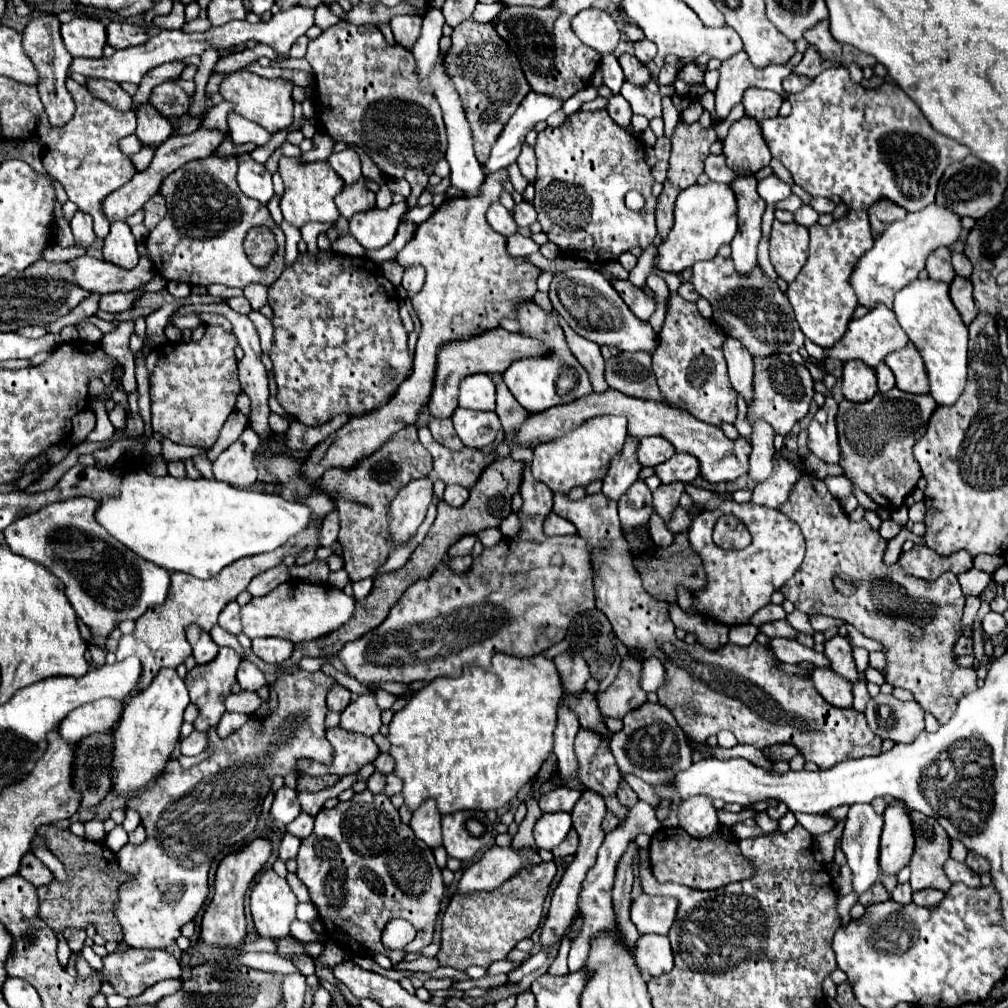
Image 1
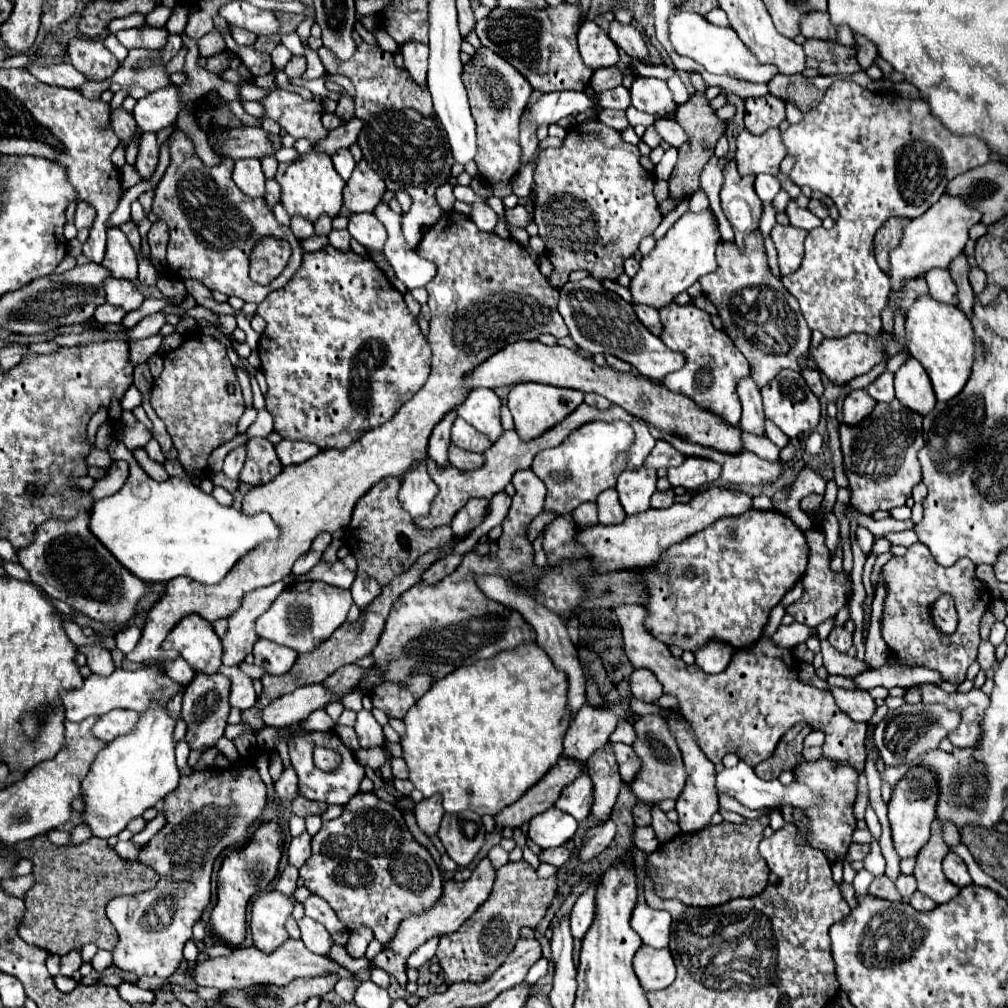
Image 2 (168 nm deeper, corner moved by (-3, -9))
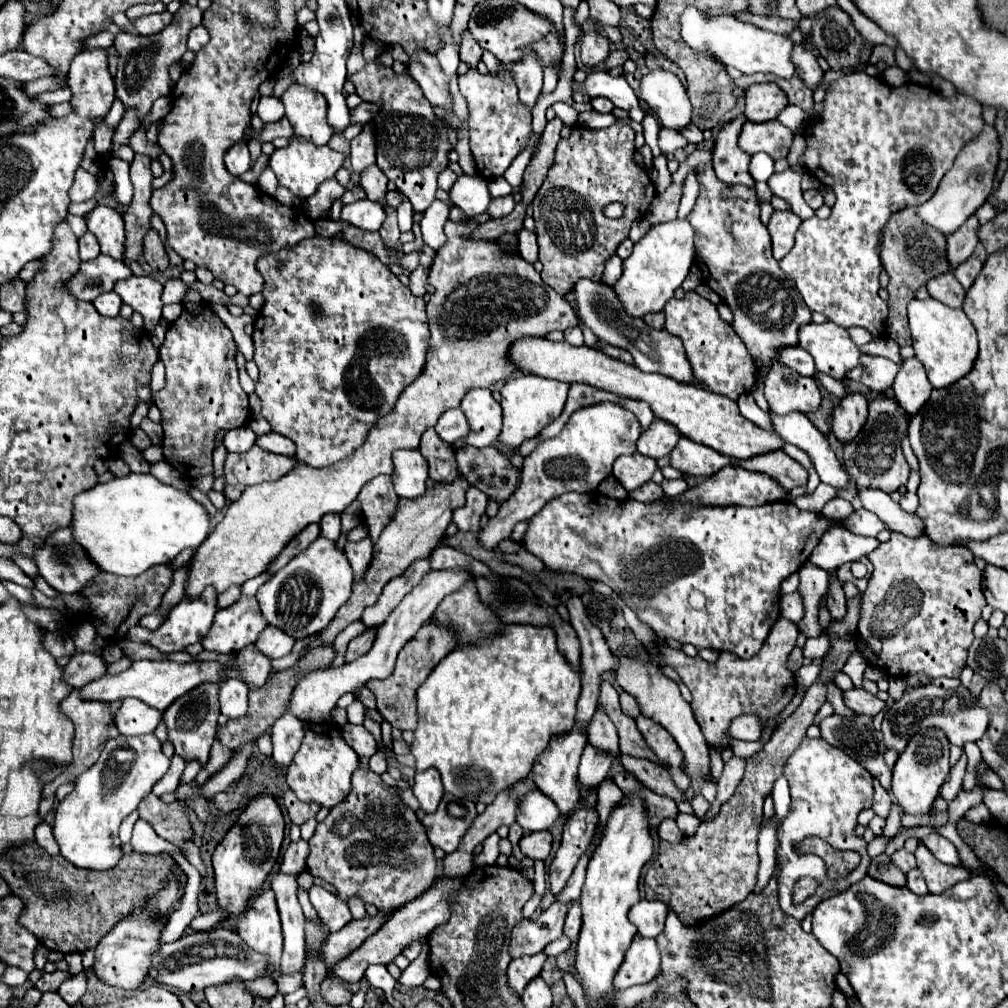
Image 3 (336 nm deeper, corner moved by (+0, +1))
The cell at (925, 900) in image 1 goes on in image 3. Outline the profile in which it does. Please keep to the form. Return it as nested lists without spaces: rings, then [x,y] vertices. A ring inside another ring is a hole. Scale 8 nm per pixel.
[[[917,868],[907,874],[907,888],[911,892],[915,892],[917,896],[925,896],[929,892],[927,890],[927,884],[925,884],[925,880],[923,880],[923,876],[921,876],[921,872]]]

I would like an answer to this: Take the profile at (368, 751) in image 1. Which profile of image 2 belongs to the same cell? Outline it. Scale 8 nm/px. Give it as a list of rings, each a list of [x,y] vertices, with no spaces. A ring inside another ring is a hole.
[[[328,730],[328,732],[308,732],[308,734],[296,734],[296,736],[290,736],[288,738],[288,750],[290,750],[290,760],[292,760],[292,766],[298,774],[298,792],[308,798],[308,800],[314,800],[314,802],[326,802],[326,804],[338,804],[338,806],[346,806],[350,802],[350,798],[354,794],[358,794],[360,790],[360,782],[364,778],[364,768],[360,766],[360,762],[356,760],[354,752],[348,750],[342,740],[338,738],[338,734],[334,730]],[[316,746],[324,746],[328,750],[336,750],[342,758],[340,766],[332,772],[324,772],[320,768],[314,766],[314,760],[312,760],[312,750]]]

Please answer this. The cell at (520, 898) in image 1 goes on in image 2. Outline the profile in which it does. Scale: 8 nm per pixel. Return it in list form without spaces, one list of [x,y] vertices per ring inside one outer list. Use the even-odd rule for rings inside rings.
[[[508,862],[496,872],[494,890],[488,896],[488,902],[468,918],[456,932],[440,938],[436,958],[442,966],[444,982],[450,986],[454,982],[484,982],[490,978],[498,966],[504,964],[512,952],[516,940],[520,938],[520,928],[534,928],[546,914],[552,898],[556,894],[556,878],[538,878],[536,870],[526,862]]]

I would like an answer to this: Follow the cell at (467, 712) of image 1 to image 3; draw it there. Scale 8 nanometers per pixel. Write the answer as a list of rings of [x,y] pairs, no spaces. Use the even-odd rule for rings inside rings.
[[[511,624],[497,640],[485,640],[477,648],[455,648],[417,690],[417,730],[411,742],[415,770],[437,768],[445,792],[491,804],[497,792],[529,776],[553,732],[561,732],[561,728],[569,728],[575,722],[579,696],[581,680],[557,650],[553,628]]]

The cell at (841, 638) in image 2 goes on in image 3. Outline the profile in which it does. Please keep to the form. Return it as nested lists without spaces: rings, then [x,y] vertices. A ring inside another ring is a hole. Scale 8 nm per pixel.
[[[837,578],[829,584],[827,610],[829,610],[829,614],[831,614],[831,620],[843,620],[843,616],[845,616],[845,612],[847,612],[845,594],[843,594],[843,588],[841,588],[841,584],[839,584]]]

